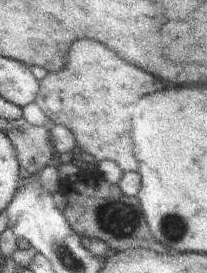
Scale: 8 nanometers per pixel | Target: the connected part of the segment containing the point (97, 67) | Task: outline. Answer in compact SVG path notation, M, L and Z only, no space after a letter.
M79 40L75 46L71 46L69 52L67 66L61 72L46 74L39 80L36 103L46 114L49 125L65 126L73 132L79 150L95 158L93 166L96 167L101 160L113 160L123 173L137 172L131 146L131 116L127 110L129 106L125 104L133 104L139 100L137 96L173 86L169 82L157 80L149 72L135 68L111 48L95 40Z

